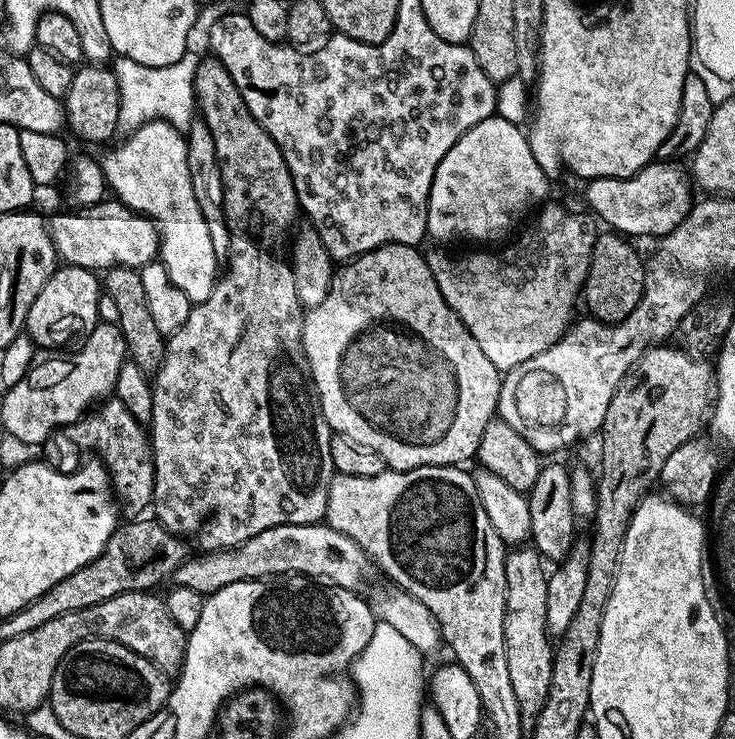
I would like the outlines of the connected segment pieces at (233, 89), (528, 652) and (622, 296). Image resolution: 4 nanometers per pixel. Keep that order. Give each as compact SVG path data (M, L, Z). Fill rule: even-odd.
M215 58L201 59L196 65L194 90L196 91L196 107L198 116L214 138L214 149L217 150L218 166L221 168L221 180L224 187L224 216L230 234L229 256L226 263L228 273L217 279L214 290L210 290L210 298L201 304L193 304L190 318L173 336L167 337L164 346L164 357L159 368L151 377L152 397L154 410L150 425L150 439L152 441L152 461L156 467L156 481L154 494L150 505L155 519L160 521L163 528L169 532L185 534L196 528L196 523L203 516L209 516L208 532L212 536L221 536L223 547L235 548L237 544L254 538L254 534L262 534L262 530L270 530L270 526L283 524L319 524L325 519L327 510L327 492L334 473L330 458L330 438L334 435L331 428L323 422L318 422L318 401L316 389L313 388L308 370L308 359L304 356L302 346L302 330L304 329L305 309L298 298L298 290L294 290L294 270L290 259L290 236L284 231L291 226L298 216L298 201L296 187L292 181L292 171L288 168L285 149L280 148L266 134L266 130L256 119L254 114L242 102L242 94L238 94L238 86L234 78L222 66L222 62Z
M516 546L505 555L506 566L506 614L505 644L510 682L517 695L523 719L535 721L540 708L548 698L552 677L554 644L546 626L546 586L549 573L544 572L545 561L531 546Z
M620 234L597 235L596 245L592 247L592 261L588 267L588 277L584 280L582 289L582 300L588 303L588 308L595 319L603 324L617 324L620 320L625 320L638 306L638 302L644 293L644 274L646 271L645 257L640 257L636 253L636 248L631 239Z

